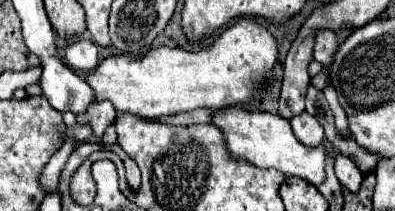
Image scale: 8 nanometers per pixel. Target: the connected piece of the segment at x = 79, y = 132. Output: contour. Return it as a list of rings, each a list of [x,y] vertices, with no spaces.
[[[84,124],[84,126],[76,126],[74,130],[66,130],[66,136],[64,138],[74,138],[76,142],[82,142],[82,140],[92,140],[94,138],[94,134],[92,134],[92,128],[88,126],[88,124]]]

